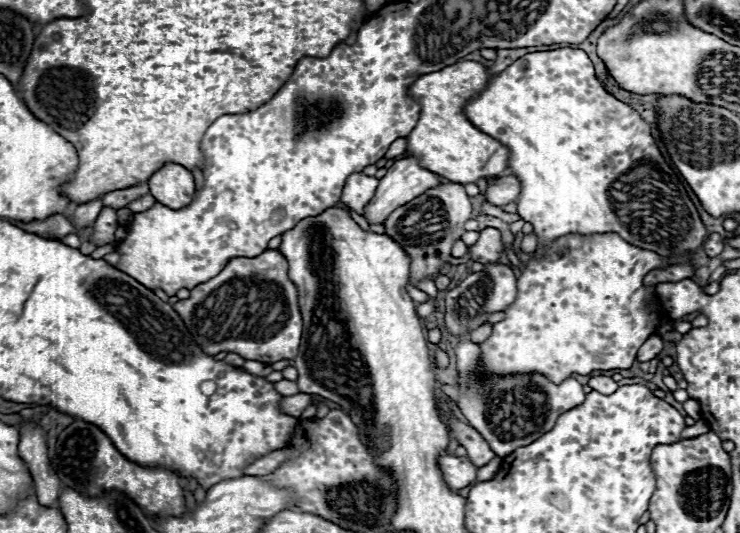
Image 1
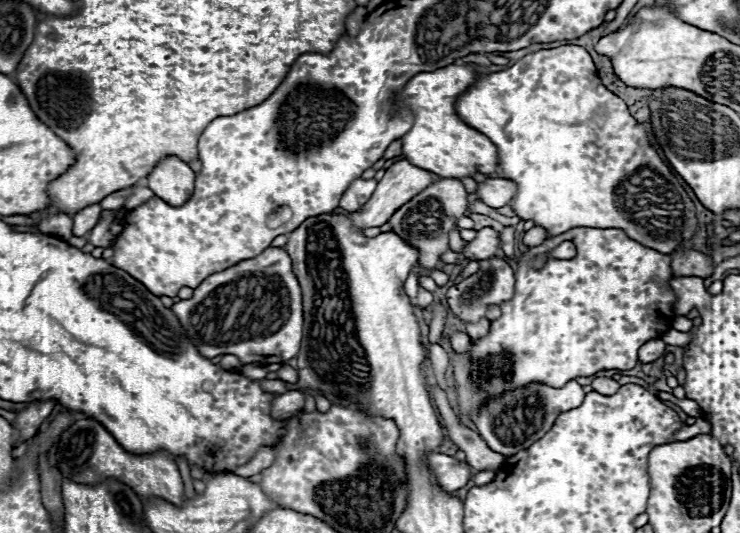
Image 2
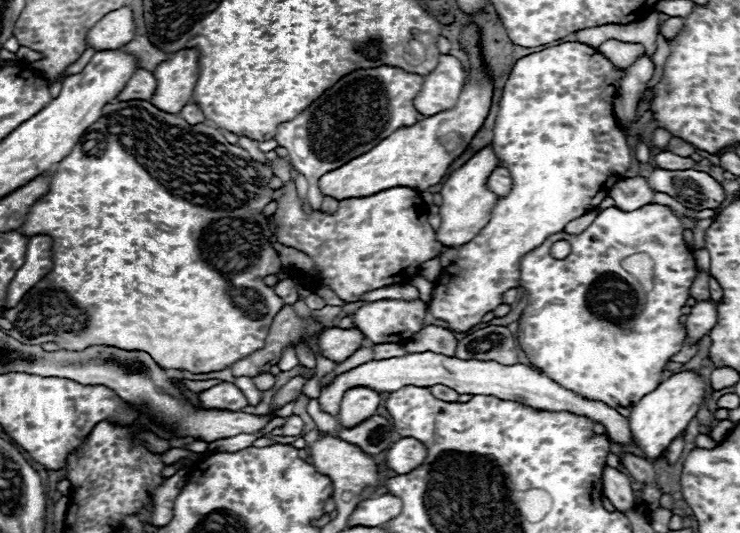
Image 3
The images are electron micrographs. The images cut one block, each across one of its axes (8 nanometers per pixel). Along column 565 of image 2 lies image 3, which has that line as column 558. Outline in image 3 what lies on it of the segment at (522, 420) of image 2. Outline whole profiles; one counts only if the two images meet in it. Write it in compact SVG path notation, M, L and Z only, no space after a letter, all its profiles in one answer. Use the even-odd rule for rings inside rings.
M416 352L416 354L406 354L406 356L398 356L398 358L386 358L386 360L370 360L364 362L348 372L342 372L340 376L336 376L332 380L332 384L322 386L320 388L320 408L332 416L338 414L338 406L340 400L344 396L344 392L348 388L356 388L356 386L364 386L364 388L372 388L374 392L382 394L382 392L396 392L404 386L418 386L418 388L428 388L434 384L444 384L452 390L456 390L458 394L482 394L482 396L496 396L500 400L512 400L512 402L520 402L524 406L530 406L534 410L546 410L546 412L570 412L576 416L586 416L592 422L600 422L606 428L606 438L614 444L630 444L632 442L632 430L628 426L628 418L620 416L614 408L608 408L606 404L600 402L592 402L592 400L584 400L580 396L576 396L574 392L568 392L564 388L560 388L556 382L552 382L550 378L546 378L542 372L530 368L528 364L512 364L512 366L504 366L498 364L494 360L462 360L456 356L444 356L444 354L436 354L436 352Z

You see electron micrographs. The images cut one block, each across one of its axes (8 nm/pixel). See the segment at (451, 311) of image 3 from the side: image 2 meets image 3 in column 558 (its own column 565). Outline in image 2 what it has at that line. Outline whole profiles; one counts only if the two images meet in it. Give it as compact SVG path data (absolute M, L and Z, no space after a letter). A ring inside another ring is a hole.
M566 44L566 46L558 46L558 48L538 50L538 52L526 54L524 58L520 58L516 64L512 64L506 70L492 72L492 74L480 74L478 80L466 92L462 92L456 98L454 106L456 106L458 116L468 126L486 134L494 142L494 146L498 148L502 176L516 182L516 196L512 200L514 212L522 220L534 220L538 226L544 226L550 236L558 236L558 234L564 234L572 228L580 228L580 226L584 226L584 228L622 228L632 240L636 240L636 242L640 242L652 250L658 250L662 254L672 254L676 248L680 248L684 244L684 240L690 240L700 230L700 226L696 222L696 208L694 208L692 200L688 198L686 190L676 180L676 176L670 172L670 168L660 160L656 150L648 144L644 126L638 124L630 116L628 106L616 94L612 94L608 88L604 88L604 84L598 78L598 72L596 72L596 66L594 66L590 54L582 46Z

